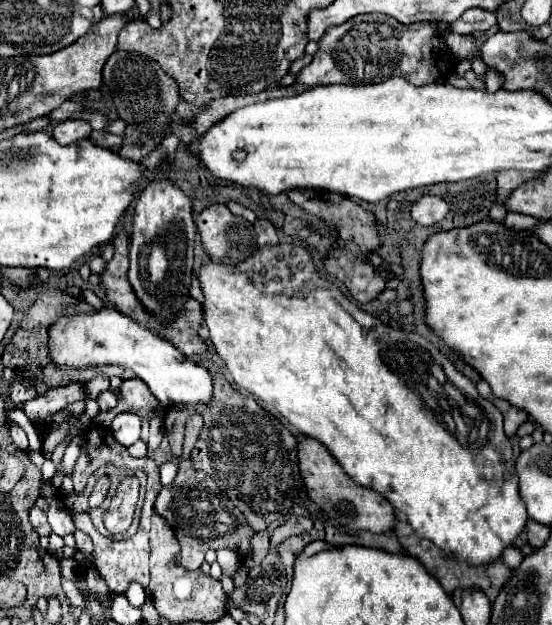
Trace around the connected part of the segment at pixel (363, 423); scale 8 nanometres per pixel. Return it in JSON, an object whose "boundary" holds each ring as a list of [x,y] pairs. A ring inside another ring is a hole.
{"boundary":[[[296,244],[264,246],[258,252],[254,252],[250,258],[238,264],[224,264],[224,262],[208,260],[206,264],[202,264],[198,280],[202,286],[202,294],[204,294],[202,308],[204,308],[204,322],[210,330],[210,342],[216,354],[224,360],[224,366],[232,374],[236,386],[272,404],[302,434],[320,440],[328,448],[328,452],[340,462],[346,474],[352,476],[354,482],[382,494],[398,512],[406,516],[408,524],[414,528],[414,532],[420,538],[428,538],[438,548],[454,552],[460,558],[462,566],[466,564],[486,566],[492,560],[500,558],[502,550],[510,546],[512,540],[524,530],[528,514],[518,494],[518,478],[514,472],[512,444],[502,430],[502,414],[492,402],[484,400],[476,392],[476,386],[464,374],[460,374],[454,368],[454,364],[430,340],[414,332],[390,328],[378,318],[366,314],[356,302],[352,302],[350,306],[350,300],[338,290],[338,286],[334,286],[330,280],[320,276],[320,272],[314,266],[312,252],[304,246],[296,246]]]}

